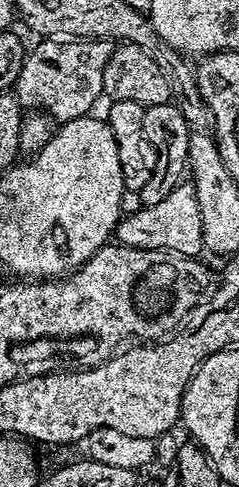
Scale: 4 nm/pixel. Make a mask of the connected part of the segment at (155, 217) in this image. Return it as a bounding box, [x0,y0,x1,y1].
[116,182,203,258]

